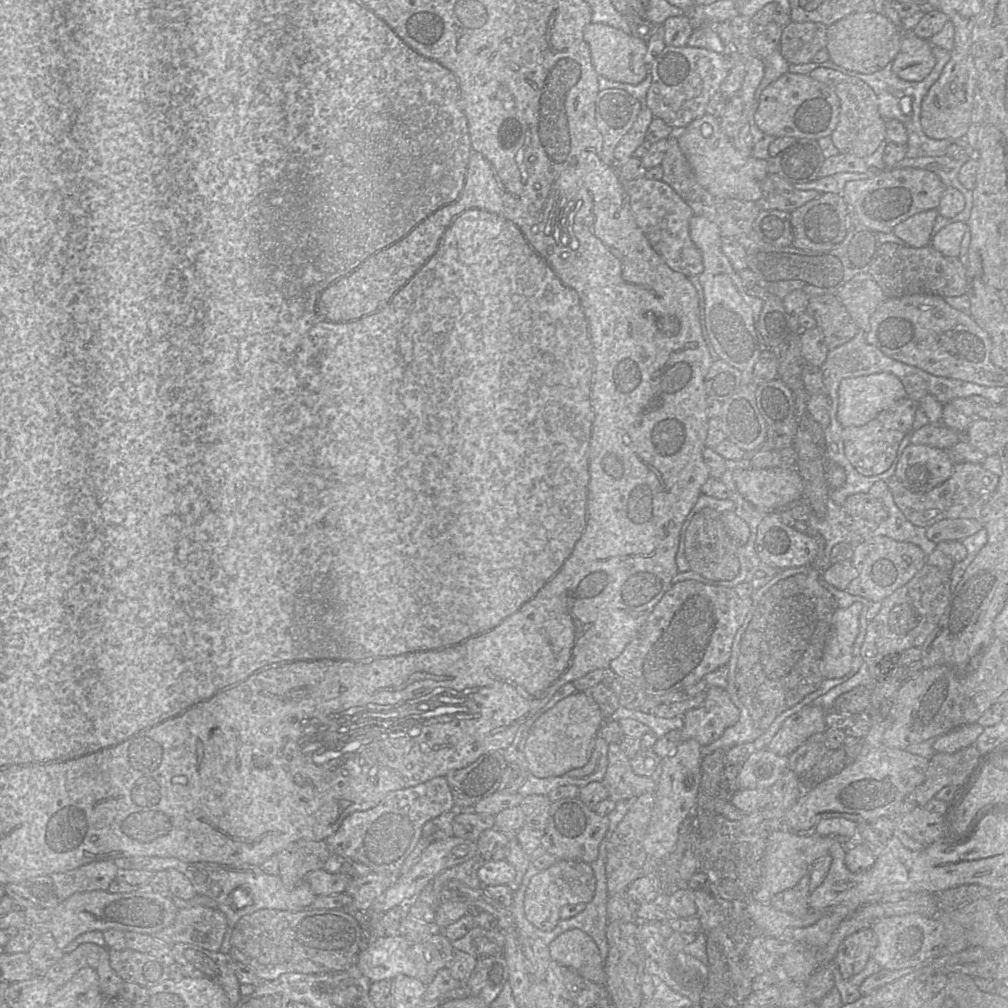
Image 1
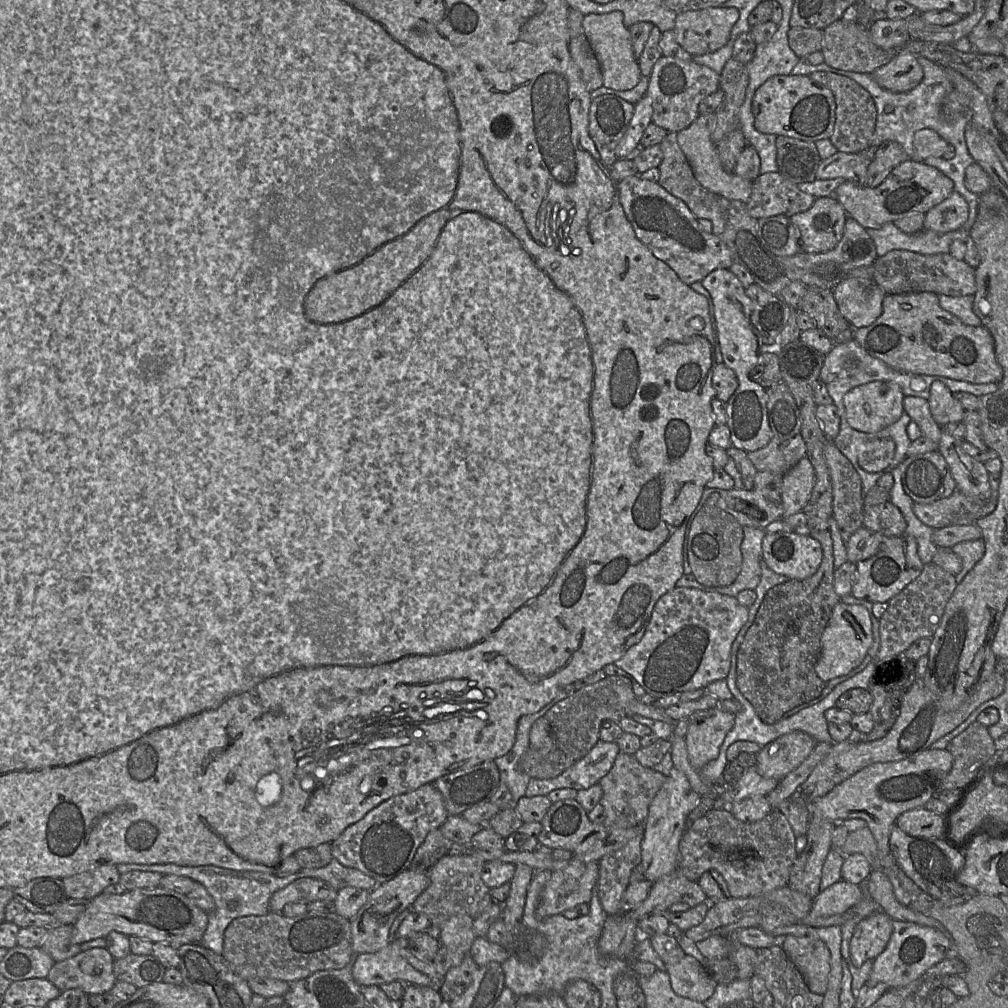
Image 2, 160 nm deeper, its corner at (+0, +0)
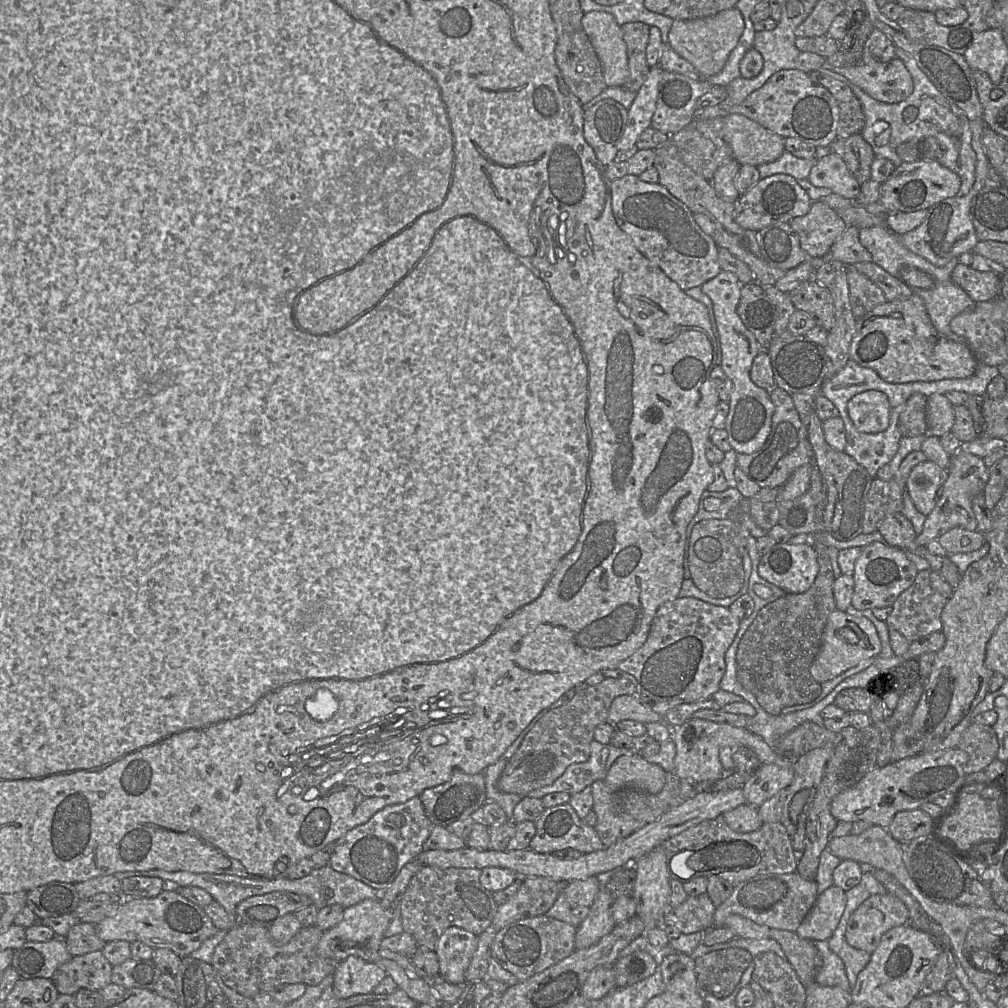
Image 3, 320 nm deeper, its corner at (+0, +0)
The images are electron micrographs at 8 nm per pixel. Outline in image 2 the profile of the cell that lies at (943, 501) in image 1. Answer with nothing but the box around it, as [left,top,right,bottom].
[913,473,1000,530]

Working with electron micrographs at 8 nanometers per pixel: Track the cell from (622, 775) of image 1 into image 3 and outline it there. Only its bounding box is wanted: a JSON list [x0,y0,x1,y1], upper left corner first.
[591,773,695,847]

